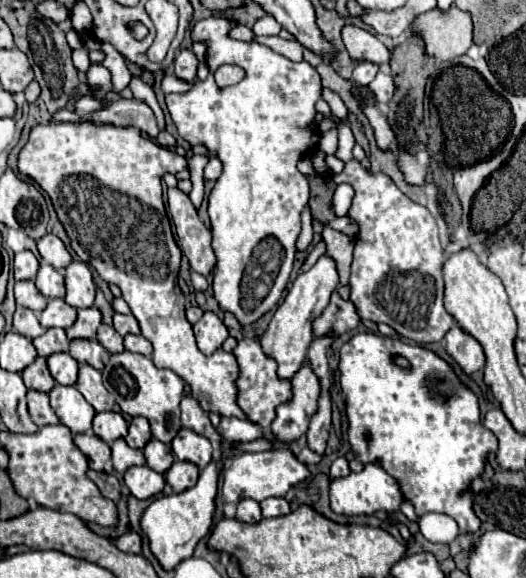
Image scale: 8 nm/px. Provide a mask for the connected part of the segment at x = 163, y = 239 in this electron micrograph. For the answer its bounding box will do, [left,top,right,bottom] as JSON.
[18,122,244,418]

